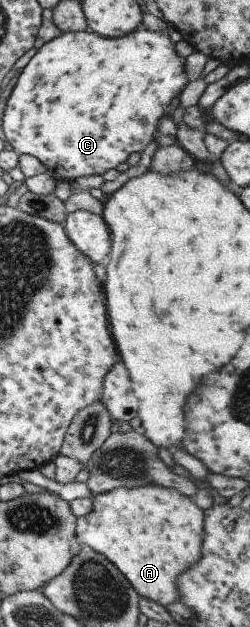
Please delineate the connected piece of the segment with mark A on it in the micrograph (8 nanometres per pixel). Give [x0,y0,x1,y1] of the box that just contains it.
[76,485,204,607]

